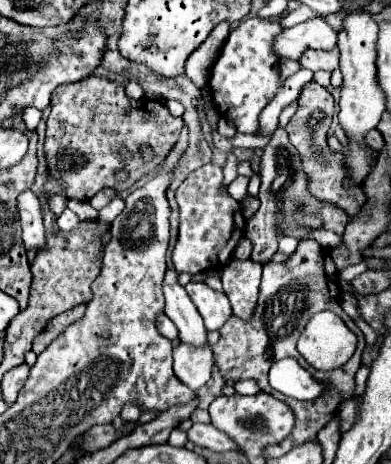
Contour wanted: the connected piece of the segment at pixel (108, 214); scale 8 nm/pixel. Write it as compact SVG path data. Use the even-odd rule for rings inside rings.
M116 195L106 207L100 209L100 217L102 217L104 223L112 223L112 221L116 219L116 215L118 215L122 209L124 209L124 199Z

